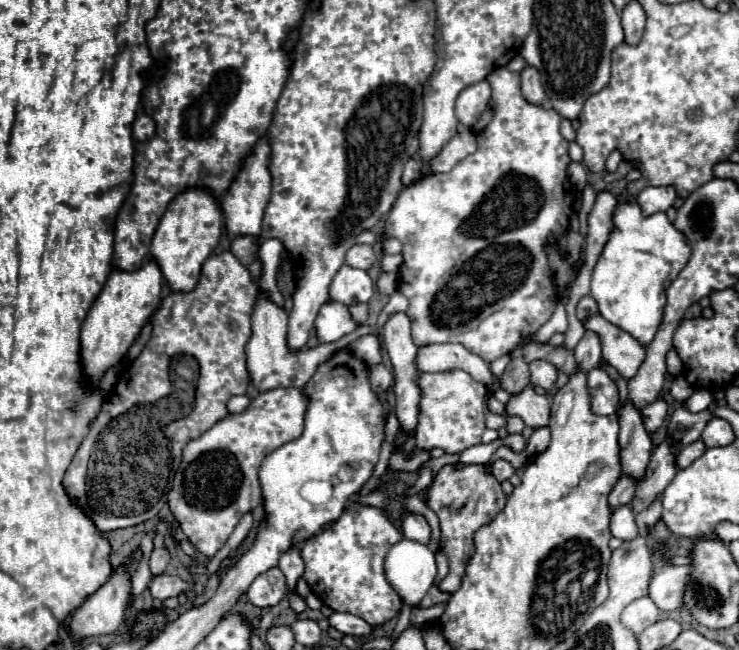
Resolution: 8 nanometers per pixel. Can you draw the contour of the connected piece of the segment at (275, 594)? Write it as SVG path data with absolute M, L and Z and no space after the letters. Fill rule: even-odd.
M272 567L270 571L258 575L254 583L250 585L248 601L256 607L272 607L278 605L280 599L286 595L286 579L284 573L278 567Z

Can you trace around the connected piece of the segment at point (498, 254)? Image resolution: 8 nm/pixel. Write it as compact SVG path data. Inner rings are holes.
M506 67L494 69L486 79L490 81L490 87L492 87L494 119L492 119L492 123L486 129L478 131L478 135L476 135L476 143L478 143L476 153L472 153L466 159L462 159L448 173L424 175L416 183L404 187L400 191L398 199L394 201L388 217L386 217L386 233L390 237L400 239L402 245L404 245L404 249L402 249L404 263L400 267L400 291L410 301L410 307L408 307L406 315L410 317L410 323L412 323L412 339L414 339L414 343L416 345L426 345L426 343L460 343L468 351L472 351L474 355L478 355L478 357L482 357L484 361L490 363L490 361L498 359L500 355L512 353L522 341L526 341L528 337L532 337L536 333L536 329L540 325L544 325L550 319L550 315L554 313L556 303L558 303L558 293L556 293L554 283L550 279L550 269L546 269L546 257L548 257L548 249L550 249L548 241L554 235L564 235L564 231L568 229L568 219L572 215L572 205L574 205L574 198L577 197L577 191L575 186L568 181L568 177L566 177L566 167L570 163L570 157L568 157L568 141L560 135L560 115L554 109L548 109L544 105L532 105L532 103L528 103L522 97L522 93L520 93L520 75L508 71Z

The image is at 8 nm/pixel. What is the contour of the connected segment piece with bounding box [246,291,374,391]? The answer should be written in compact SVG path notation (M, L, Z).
M260 291L254 311L252 311L252 337L246 343L248 371L252 377L252 383L258 391L268 391L268 389L276 389L276 387L304 387L306 381L310 381L310 377L316 373L318 365L322 365L322 361L328 361L338 349L348 347L350 341L354 341L366 333L374 333L374 327L360 325L352 333L344 335L340 341L322 343L318 351L292 353L292 351L288 351L288 345L286 345L286 325L288 325L286 311L282 307L278 307L274 301L270 301L266 291Z

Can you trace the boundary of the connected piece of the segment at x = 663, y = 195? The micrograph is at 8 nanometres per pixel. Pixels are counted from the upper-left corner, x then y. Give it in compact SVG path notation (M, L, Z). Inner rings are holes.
M646 187L642 193L638 193L638 203L642 207L642 213L652 215L658 211L666 211L676 201L676 187Z

